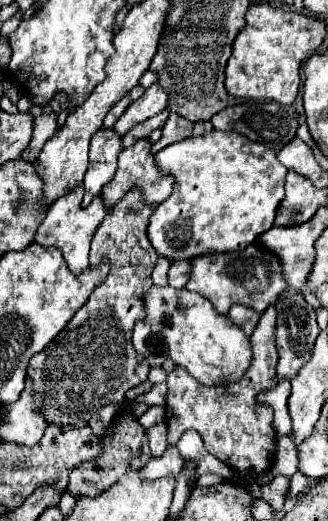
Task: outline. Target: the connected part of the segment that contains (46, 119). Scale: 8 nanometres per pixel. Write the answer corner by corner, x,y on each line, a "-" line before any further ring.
45,112
41,116
35,118
35,130
33,130
33,142
31,146
23,152
23,160
27,162
35,162
41,148
45,146
45,140
49,140
55,134
57,128
57,114
55,112

